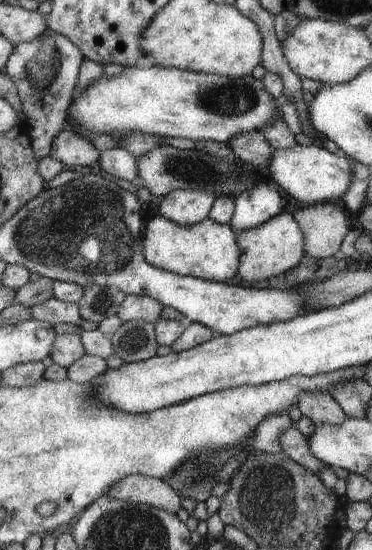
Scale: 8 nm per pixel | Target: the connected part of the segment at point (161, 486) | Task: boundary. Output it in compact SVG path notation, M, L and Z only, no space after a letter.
M141 474L127 476L106 493L131 503L144 503L177 514L182 507L181 496L165 481Z

